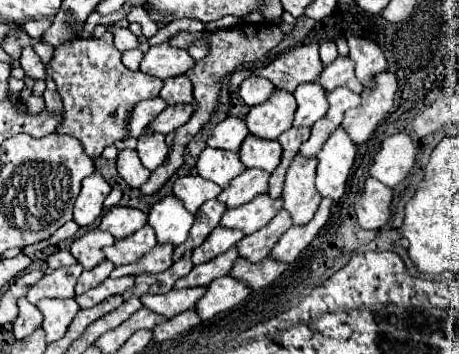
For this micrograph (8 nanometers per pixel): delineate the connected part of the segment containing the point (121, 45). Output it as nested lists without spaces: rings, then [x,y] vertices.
[[[113,29],[113,37],[115,37],[115,47],[119,51],[125,51],[125,49],[135,49],[139,43],[137,43],[137,37],[129,31],[129,29]]]

